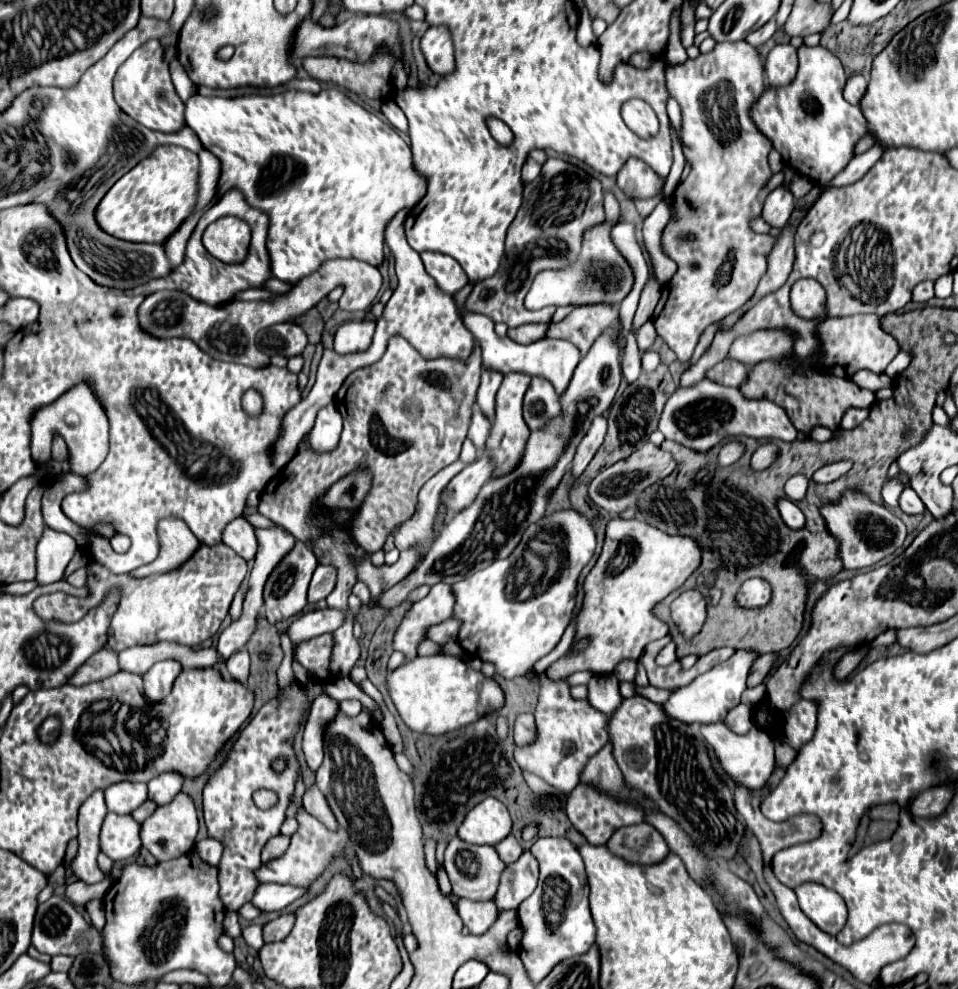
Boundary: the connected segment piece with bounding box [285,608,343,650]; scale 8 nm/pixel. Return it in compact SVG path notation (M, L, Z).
M329 608L327 610L313 610L313 612L303 614L297 620L293 620L287 626L285 634L289 636L293 650L295 650L297 644L311 640L313 636L333 632L335 628L341 626L341 622L343 622L343 614L337 610L329 610Z

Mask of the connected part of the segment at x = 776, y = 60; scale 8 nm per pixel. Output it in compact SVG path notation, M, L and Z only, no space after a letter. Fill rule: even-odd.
M791 44L775 46L765 58L765 84L767 88L787 86L797 72L797 48Z

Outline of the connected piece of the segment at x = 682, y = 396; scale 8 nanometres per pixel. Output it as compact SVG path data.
M703 380L693 388L679 388L661 414L659 430L667 440L687 444L687 448L705 452L727 436L751 436L791 442L797 438L797 430L787 412L769 400L749 400L739 388L721 386L713 380Z

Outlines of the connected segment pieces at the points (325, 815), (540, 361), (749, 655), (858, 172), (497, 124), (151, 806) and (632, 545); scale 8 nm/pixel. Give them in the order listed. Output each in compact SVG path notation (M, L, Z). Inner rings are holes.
M313 786L311 790L305 792L305 796L303 796L303 808L307 812L311 812L313 816L317 816L317 820L321 820L329 830L337 830L339 828L335 816L329 812L325 796L317 790L317 786Z
M465 312L463 320L465 320L465 326L479 340L481 356L483 356L483 368L495 370L495 372L501 372L501 374L523 372L523 374L529 374L529 376L541 376L541 378L545 378L545 380L549 380L553 384L557 396L561 396L569 388L573 370L581 360L581 352L579 352L579 348L575 344L563 342L563 340L545 338L545 340L533 342L529 346L523 346L523 344L517 344L517 342L513 342L513 340L509 340L505 336L499 338L495 334L495 330L493 330L493 322L489 318L485 318L485 316L477 316L473 312Z
M737 650L729 660L725 660L723 664L715 666L713 670L701 674L699 678L695 678L689 686L683 686L675 692L673 698L669 698L665 702L665 712L669 712L673 718L681 720L681 722L701 722L701 724L711 724L717 720L723 720L725 712L733 706L739 704L741 692L747 688L747 676L749 670L753 666L753 662L757 660L757 650Z
M875 144L873 148L869 148L867 152L863 154L857 154L845 168L845 172L841 172L841 176L837 176L837 180L833 180L831 186L845 186L845 184L853 184L857 180L861 180L869 168L873 168L873 164L883 156L885 152L885 146L881 144Z
M487 118L487 128L491 132L491 136L503 146L509 146L513 142L514 136L511 129L501 122L499 118Z
M145 800L131 816L133 816L137 822L143 822L143 820L147 820L147 818L155 812L155 808L157 808L157 804L155 804L153 800Z
M611 518L603 552L585 578L585 602L577 618L577 638L591 636L591 646L577 656L563 656L549 666L549 678L565 678L579 670L609 674L621 660L637 660L643 648L663 638L669 626L653 614L653 608L699 568L701 548L689 536L671 536L659 528L631 518Z

